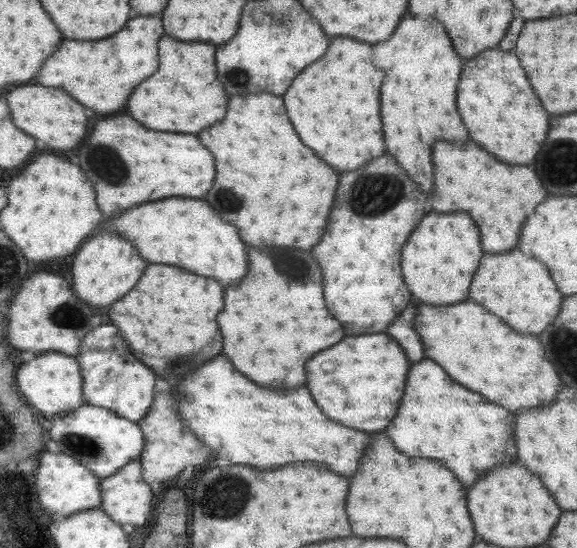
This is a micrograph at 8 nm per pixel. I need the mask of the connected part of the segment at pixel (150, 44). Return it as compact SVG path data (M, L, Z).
M136 17L128 21L126 29L102 41L64 41L60 49L48 57L36 83L68 89L76 101L84 101L88 109L98 113L112 113L124 107L130 93L146 77L158 69L158 39L162 37L162 21L158 17Z

